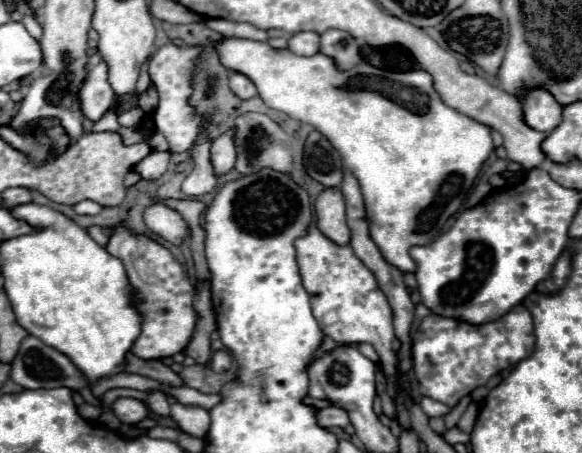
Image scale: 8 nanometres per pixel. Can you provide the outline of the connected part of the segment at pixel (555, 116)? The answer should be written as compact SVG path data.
M533 89L525 95L523 101L525 121L529 127L551 133L561 123L563 107L553 99L553 95L545 89Z

